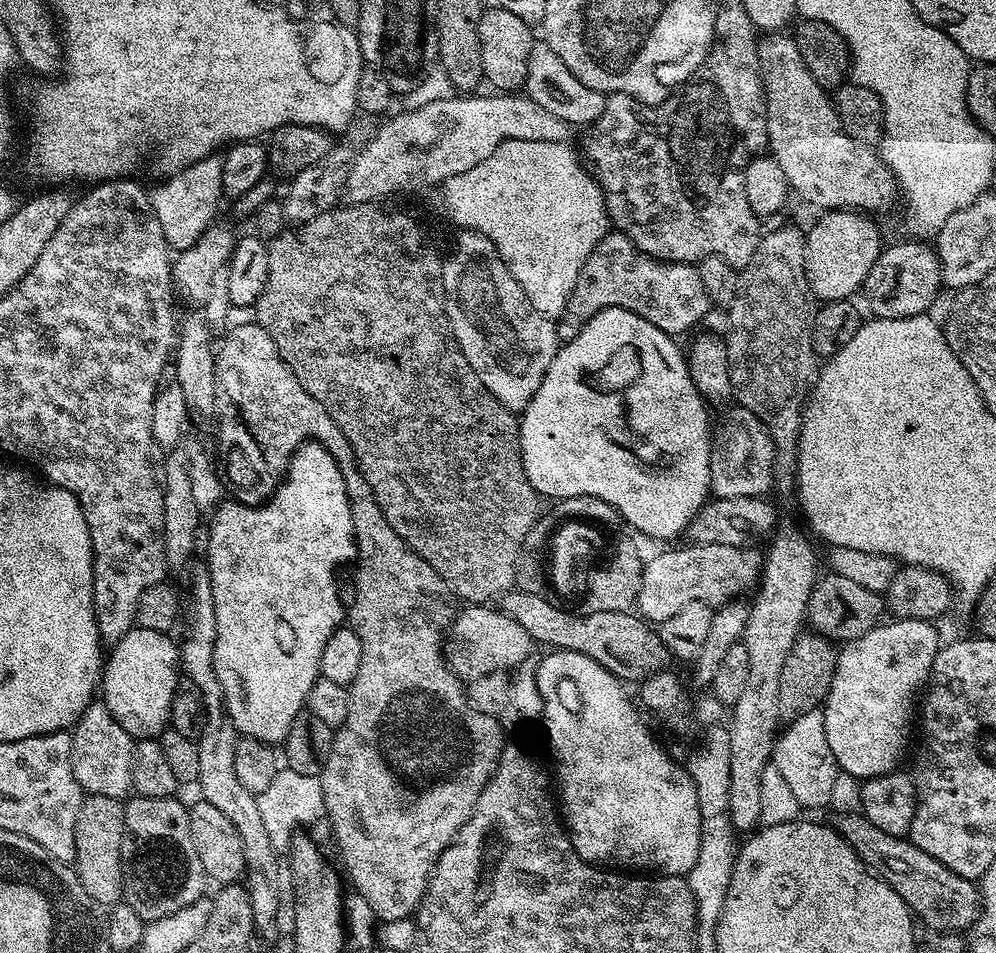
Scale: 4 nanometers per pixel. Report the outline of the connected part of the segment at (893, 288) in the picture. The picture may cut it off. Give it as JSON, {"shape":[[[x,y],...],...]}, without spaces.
{"shape":[[[907,238],[901,244],[892,244],[883,249],[879,258],[870,266],[870,274],[862,289],[868,299],[868,308],[873,317],[882,320],[923,316],[928,307],[942,292],[940,282],[940,259],[935,247],[920,238]]]}

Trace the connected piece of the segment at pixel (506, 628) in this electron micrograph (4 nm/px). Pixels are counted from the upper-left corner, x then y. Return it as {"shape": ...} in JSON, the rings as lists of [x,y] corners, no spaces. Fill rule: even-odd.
{"shape":[[[483,604],[464,606],[461,612],[459,609],[447,629],[446,639],[442,644],[448,667],[464,682],[494,671],[513,670],[512,668],[518,667],[531,654],[532,648],[534,649],[534,642],[530,634],[526,634],[526,630],[522,630],[522,626],[514,622],[514,618],[500,611],[499,607]]]}

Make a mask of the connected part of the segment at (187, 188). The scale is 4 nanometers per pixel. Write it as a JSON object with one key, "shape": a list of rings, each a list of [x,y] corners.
{"shape":[[[219,155],[204,156],[198,162],[186,166],[180,172],[173,172],[167,177],[168,180],[155,193],[151,193],[150,199],[152,209],[162,226],[165,245],[172,250],[183,250],[189,248],[198,240],[201,234],[208,228],[209,224],[217,219],[216,211],[220,208],[222,201],[222,166],[223,159]]]}

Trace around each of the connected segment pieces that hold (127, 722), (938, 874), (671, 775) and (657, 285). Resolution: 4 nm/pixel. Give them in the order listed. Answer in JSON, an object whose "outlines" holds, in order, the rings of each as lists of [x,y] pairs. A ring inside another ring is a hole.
{"outlines":[[[[134,626],[117,644],[111,645],[102,669],[102,703],[114,714],[114,722],[126,730],[136,740],[159,737],[169,727],[170,702],[174,702],[174,690],[177,680],[182,676],[180,649],[177,641],[166,632],[146,630]]],[[[859,810],[840,812],[834,821],[836,832],[858,854],[871,872],[886,881],[908,904],[913,917],[937,934],[963,933],[971,929],[980,916],[980,890],[973,881],[954,874],[938,858],[930,858],[926,850],[918,850],[912,841],[874,826]]],[[[552,650],[547,653],[549,656],[545,658],[544,661],[541,662],[540,665],[537,666],[536,672],[534,671],[534,679],[536,681],[536,689],[540,692],[540,702],[542,705],[542,721],[544,720],[544,732],[548,735],[548,748],[552,751],[552,760],[556,763],[556,774],[554,770],[554,780],[558,785],[560,783],[560,794],[558,790],[558,804],[562,809],[562,820],[566,825],[567,831],[571,835],[572,844],[574,846],[574,850],[582,857],[582,859],[588,861],[589,864],[595,864],[597,866],[611,866],[616,870],[631,870],[636,874],[659,874],[661,876],[682,876],[687,877],[688,871],[691,870],[691,867],[694,866],[694,862],[698,861],[698,854],[700,843],[702,842],[702,828],[704,822],[704,816],[698,810],[698,790],[694,790],[694,782],[690,778],[690,774],[688,773],[687,767],[683,763],[675,764],[674,761],[668,757],[668,752],[663,748],[662,745],[659,744],[658,741],[652,737],[652,732],[650,729],[644,725],[644,720],[640,717],[641,709],[637,707],[634,703],[632,705],[632,700],[628,697],[628,692],[625,685],[621,680],[614,674],[610,674],[610,670],[606,670],[602,667],[598,662],[594,662],[594,658],[586,658],[586,654],[578,654],[577,652],[566,652],[563,650]]],[[[609,230],[602,242],[590,250],[590,258],[586,258],[586,266],[582,266],[582,274],[578,274],[578,282],[574,282],[574,290],[570,290],[562,314],[555,317],[557,341],[574,338],[594,314],[607,308],[630,310],[646,318],[646,322],[654,322],[654,326],[668,336],[680,338],[707,314],[710,301],[699,267],[656,260],[639,252],[626,234]]]]}

